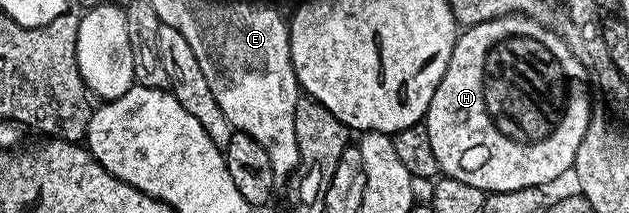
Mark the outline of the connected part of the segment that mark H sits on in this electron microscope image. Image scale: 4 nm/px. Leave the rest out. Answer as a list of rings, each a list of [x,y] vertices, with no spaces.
[[[497,17],[495,21],[489,21],[488,23],[480,23],[479,25],[471,25],[459,36],[458,43],[454,48],[452,59],[448,65],[448,71],[444,75],[444,79],[440,81],[440,87],[436,89],[436,95],[432,97],[432,103],[428,107],[424,118],[424,128],[428,131],[428,140],[432,142],[432,151],[436,155],[436,163],[439,170],[445,176],[452,179],[460,179],[460,183],[469,183],[472,187],[480,187],[486,193],[499,193],[500,191],[520,191],[524,187],[550,187],[557,177],[562,177],[566,172],[571,172],[572,166],[577,159],[577,152],[580,151],[580,145],[584,139],[586,133],[589,131],[590,119],[592,116],[592,108],[590,109],[590,93],[592,97],[592,86],[586,76],[586,68],[580,63],[580,59],[576,59],[576,55],[568,47],[568,43],[554,30],[546,28],[546,26],[540,24],[539,21],[533,21],[531,17]]]

